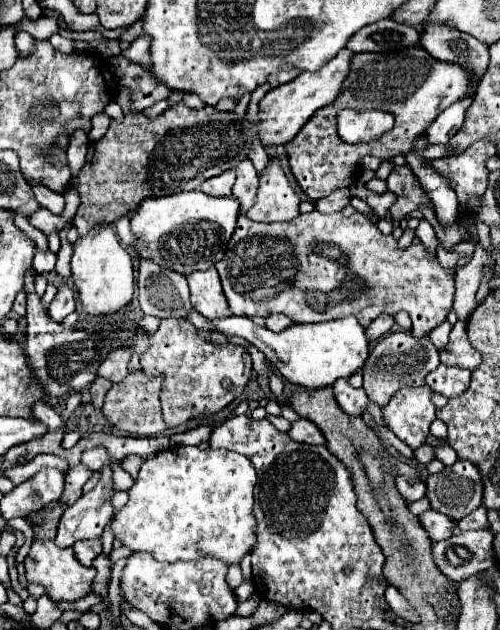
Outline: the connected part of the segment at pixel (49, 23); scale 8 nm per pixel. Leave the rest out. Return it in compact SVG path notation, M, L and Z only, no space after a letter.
M40 17L36 21L22 21L20 23L20 29L28 31L34 39L38 41L44 41L48 39L52 33L58 33L58 21L56 19L50 19L50 17Z

